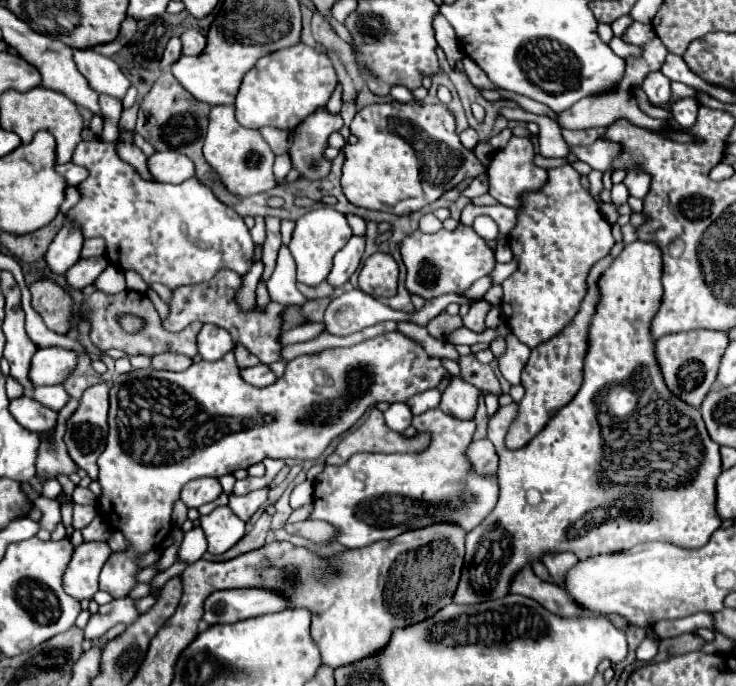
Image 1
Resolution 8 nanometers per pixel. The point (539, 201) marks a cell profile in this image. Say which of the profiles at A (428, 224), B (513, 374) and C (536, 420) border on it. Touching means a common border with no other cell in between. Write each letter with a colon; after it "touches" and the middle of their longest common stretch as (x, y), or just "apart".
A: apart
B: touches (519, 340)
C: touches (579, 308)

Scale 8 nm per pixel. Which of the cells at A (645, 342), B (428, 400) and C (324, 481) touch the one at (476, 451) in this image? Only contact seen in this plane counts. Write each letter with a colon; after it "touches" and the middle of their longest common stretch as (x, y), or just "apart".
A: touches (495, 453)
B: apart
C: touches (471, 466)

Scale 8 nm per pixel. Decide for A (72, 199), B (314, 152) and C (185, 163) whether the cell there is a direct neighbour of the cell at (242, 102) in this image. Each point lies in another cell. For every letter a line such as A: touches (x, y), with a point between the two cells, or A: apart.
A: apart
B: touches (306, 117)
C: apart

